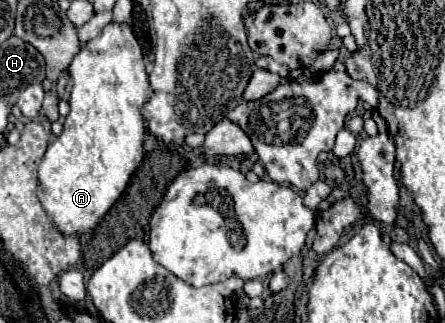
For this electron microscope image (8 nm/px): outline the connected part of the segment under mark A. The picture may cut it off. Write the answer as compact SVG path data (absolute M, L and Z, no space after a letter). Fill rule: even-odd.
M129 24L105 26L103 34L73 58L69 76L73 80L71 112L63 134L49 144L39 164L37 196L61 234L81 236L97 228L143 160L147 130L141 108L151 98L151 92L143 50Z

